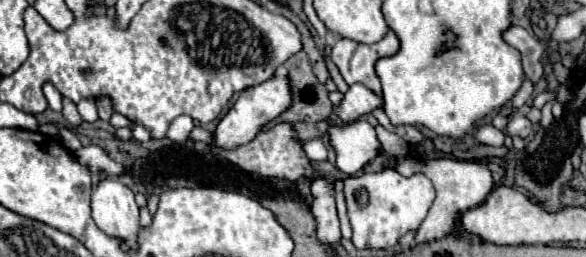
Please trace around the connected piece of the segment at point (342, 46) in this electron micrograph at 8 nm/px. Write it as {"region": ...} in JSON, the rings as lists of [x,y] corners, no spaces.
{"region":[[[390,30],[380,42],[358,44],[348,38],[340,38],[332,46],[332,62],[338,66],[346,84],[364,84],[374,94],[382,96],[380,80],[374,72],[374,62],[382,56],[392,56],[400,48],[396,34]]]}

